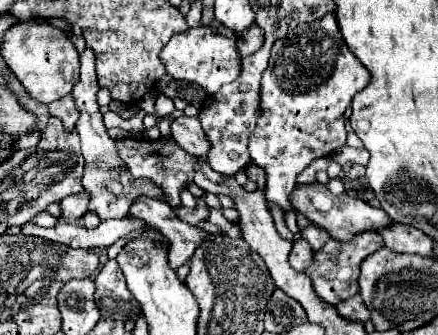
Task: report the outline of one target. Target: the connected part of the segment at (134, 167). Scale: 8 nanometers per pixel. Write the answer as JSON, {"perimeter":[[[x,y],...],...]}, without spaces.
{"perimeter":[[[117,140],[117,152],[125,164],[125,168],[131,172],[133,178],[147,178],[151,180],[155,186],[159,186],[163,190],[165,202],[175,210],[181,206],[181,190],[185,190],[191,182],[193,182],[193,174],[195,174],[195,166],[199,166],[199,160],[185,154],[185,150],[181,150],[181,146],[177,146],[177,142],[169,140],[157,140],[157,142],[147,142],[147,140]]]}

